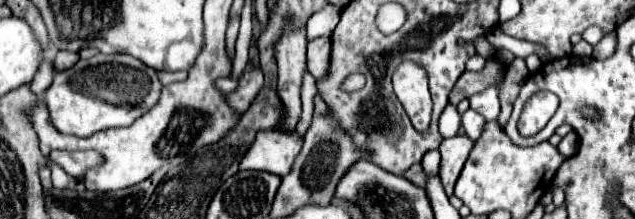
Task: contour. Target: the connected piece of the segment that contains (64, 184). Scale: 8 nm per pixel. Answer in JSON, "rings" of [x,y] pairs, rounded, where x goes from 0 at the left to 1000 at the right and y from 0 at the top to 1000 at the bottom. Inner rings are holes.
{"rings":[[[72,717],[72,744],[82,772],[82,836],[85,836],[85,854],[91,854],[91,863],[123,863],[126,845],[132,845],[129,817],[117,817],[107,790],[101,790],[98,772],[91,772],[91,753],[79,735],[79,717]]]}

